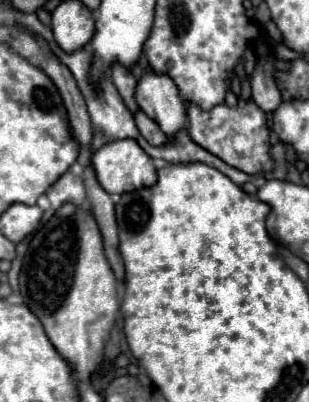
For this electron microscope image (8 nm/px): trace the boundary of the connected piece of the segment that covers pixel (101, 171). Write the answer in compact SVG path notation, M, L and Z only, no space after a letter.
M129 139L105 143L99 151L93 153L91 165L95 169L99 185L107 193L129 193L133 189L149 187L149 185L153 185L157 181L157 171L153 167L151 157L137 145L137 141L129 141Z

